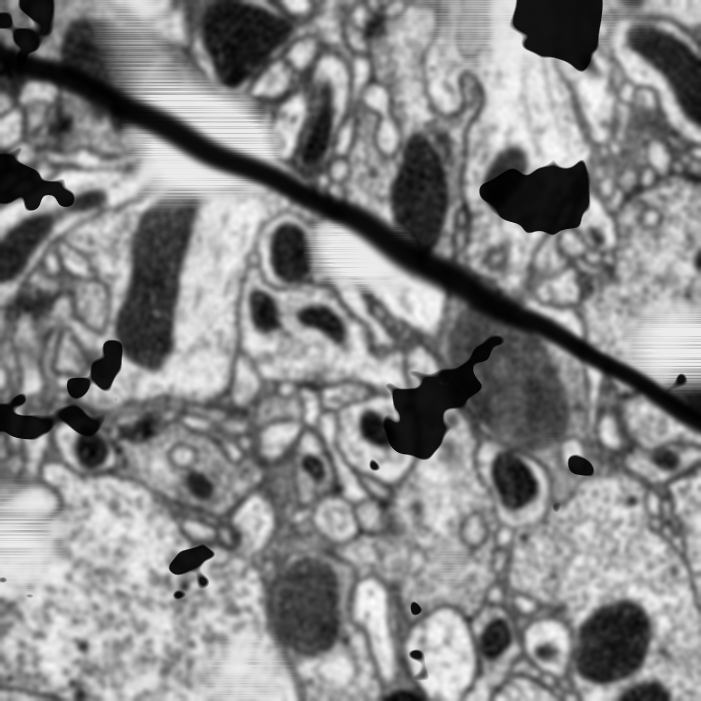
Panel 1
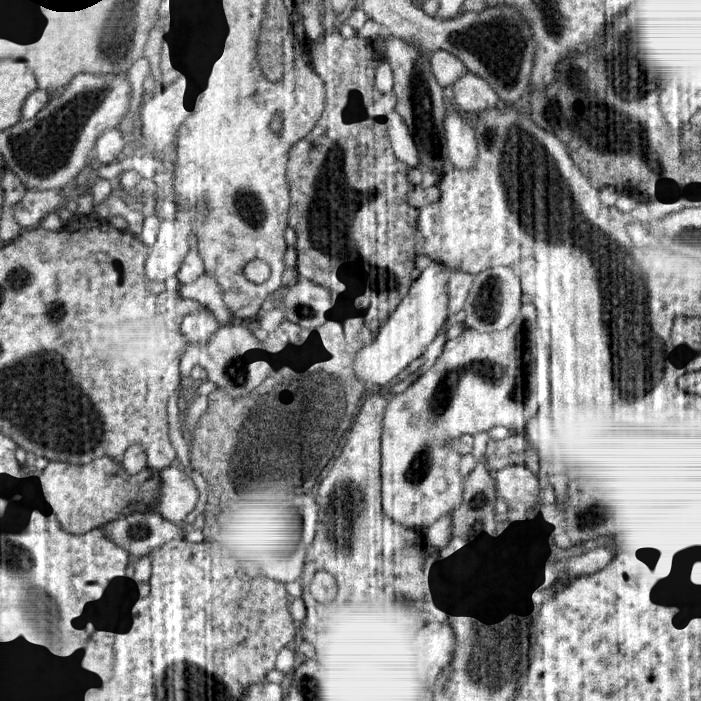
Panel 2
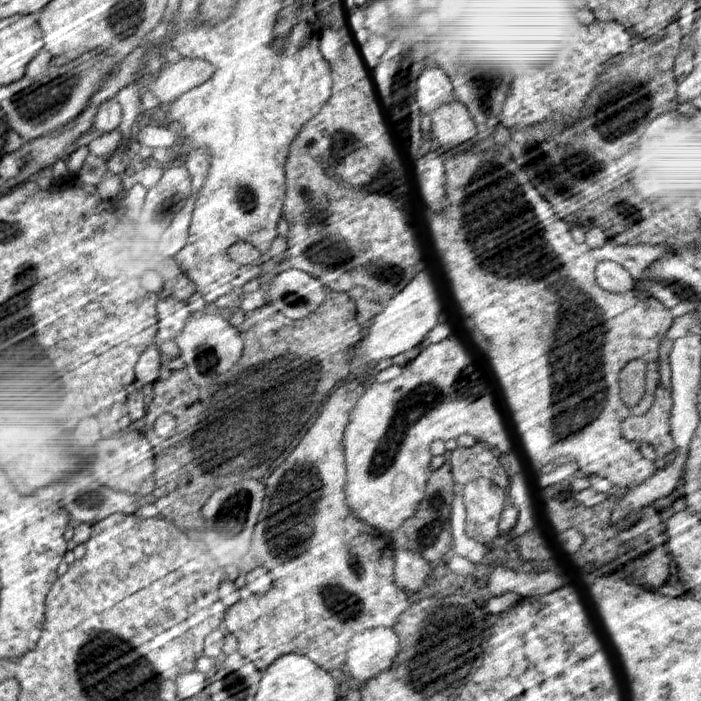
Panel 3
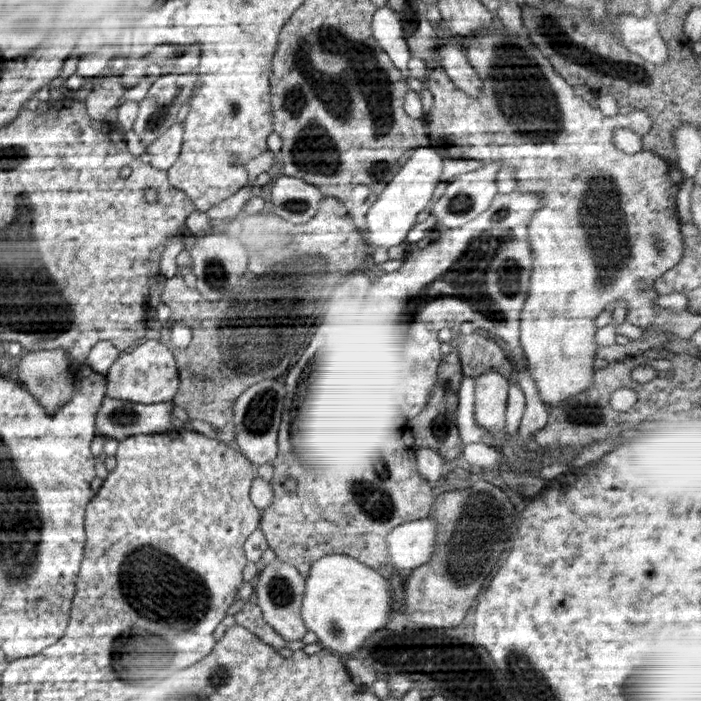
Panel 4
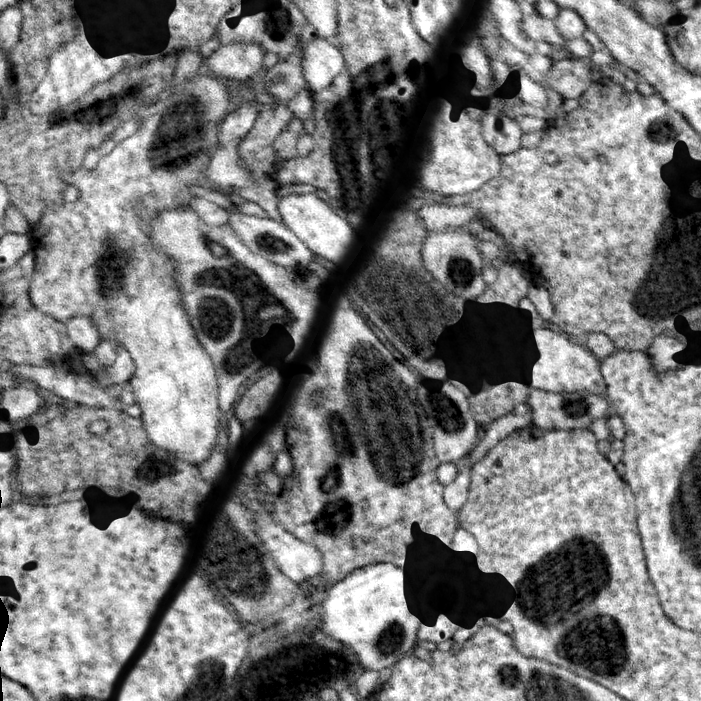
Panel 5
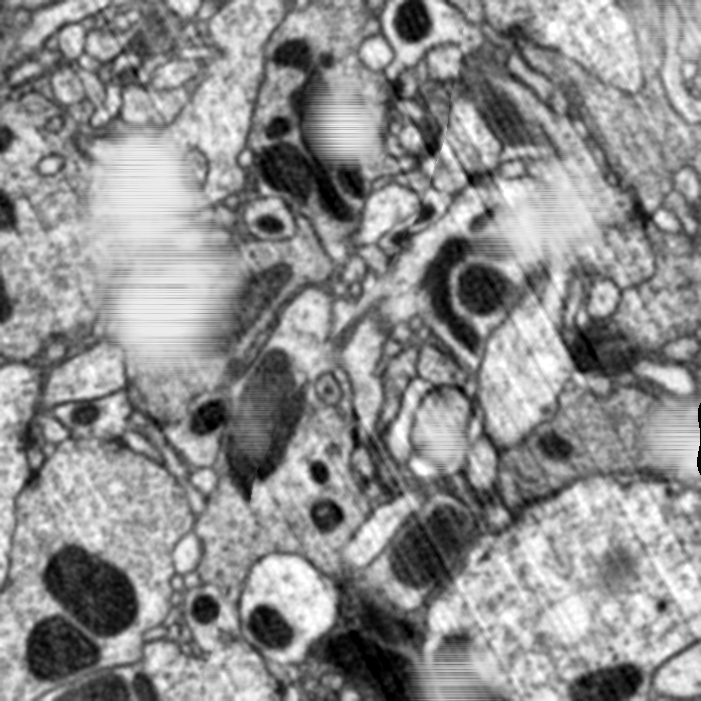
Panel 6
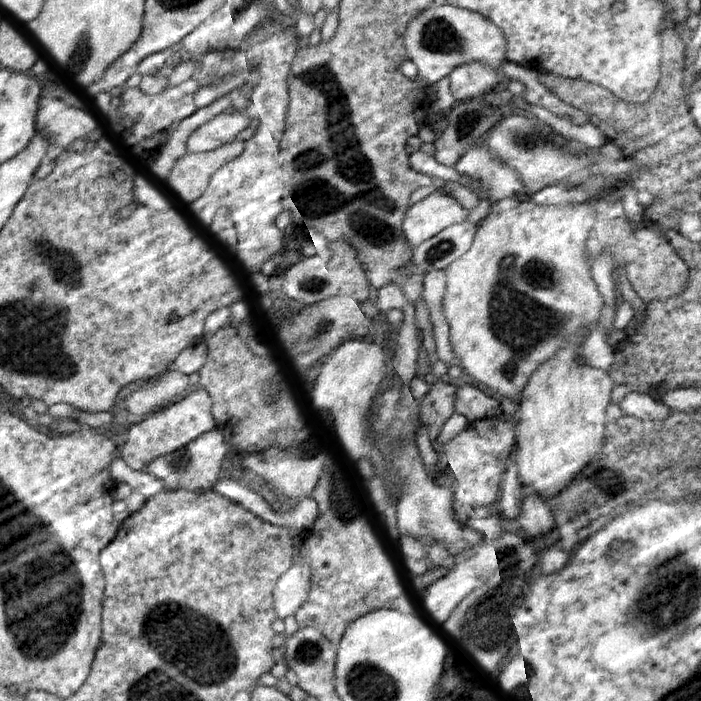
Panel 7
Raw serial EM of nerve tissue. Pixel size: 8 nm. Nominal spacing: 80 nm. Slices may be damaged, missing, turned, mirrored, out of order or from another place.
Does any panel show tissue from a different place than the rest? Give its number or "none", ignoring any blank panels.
none

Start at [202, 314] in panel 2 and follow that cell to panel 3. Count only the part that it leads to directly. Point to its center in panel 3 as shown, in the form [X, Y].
[172, 313]

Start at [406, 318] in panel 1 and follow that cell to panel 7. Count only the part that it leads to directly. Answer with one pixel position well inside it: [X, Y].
[440, 210]

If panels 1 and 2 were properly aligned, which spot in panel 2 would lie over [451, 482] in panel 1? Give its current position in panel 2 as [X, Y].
[344, 533]

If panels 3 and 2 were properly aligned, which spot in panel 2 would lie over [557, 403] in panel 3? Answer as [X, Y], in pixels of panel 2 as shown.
[616, 365]

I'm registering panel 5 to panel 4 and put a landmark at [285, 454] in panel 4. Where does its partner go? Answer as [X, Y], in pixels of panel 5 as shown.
[426, 458]

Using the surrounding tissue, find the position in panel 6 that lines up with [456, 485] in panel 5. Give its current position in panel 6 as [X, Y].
[196, 492]

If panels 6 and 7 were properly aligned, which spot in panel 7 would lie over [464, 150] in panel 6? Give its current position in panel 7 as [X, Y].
[488, 181]

